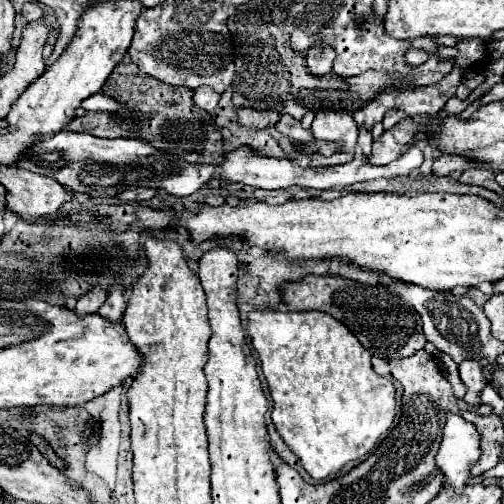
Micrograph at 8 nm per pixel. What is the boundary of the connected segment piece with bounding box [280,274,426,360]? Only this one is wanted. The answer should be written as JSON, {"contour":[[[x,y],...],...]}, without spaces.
{"contour":[[[308,274],[302,280],[286,282],[280,286],[282,302],[290,312],[310,312],[320,310],[336,320],[340,320],[344,326],[348,326],[358,340],[376,356],[380,358],[402,358],[412,356],[420,348],[424,348],[426,338],[422,332],[422,320],[410,304],[402,304],[398,296],[388,292],[386,288],[360,284],[356,280],[346,280],[338,276],[314,276]]]}

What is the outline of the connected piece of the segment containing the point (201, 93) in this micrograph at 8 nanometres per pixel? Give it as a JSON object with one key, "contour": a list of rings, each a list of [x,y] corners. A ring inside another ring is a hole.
{"contour":[[[200,86],[194,90],[194,104],[200,106],[202,110],[206,112],[212,112],[216,108],[220,100],[220,94],[216,94],[212,88],[206,88],[206,86]]]}

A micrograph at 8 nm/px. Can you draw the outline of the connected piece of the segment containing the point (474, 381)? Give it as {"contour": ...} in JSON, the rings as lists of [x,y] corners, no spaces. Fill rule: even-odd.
{"contour":[[[466,358],[458,368],[460,368],[460,378],[462,378],[462,382],[468,388],[464,400],[468,404],[478,404],[480,402],[480,398],[478,398],[480,390],[486,384],[486,380],[482,378],[482,366],[480,366],[480,362],[476,362],[474,358]]]}

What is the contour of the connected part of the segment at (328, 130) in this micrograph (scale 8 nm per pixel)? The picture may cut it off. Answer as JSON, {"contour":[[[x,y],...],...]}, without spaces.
{"contour":[[[318,112],[314,116],[310,132],[314,134],[316,140],[342,144],[340,150],[334,152],[332,156],[322,156],[320,152],[314,152],[310,164],[328,166],[328,164],[346,164],[354,160],[358,124],[348,112]]]}

